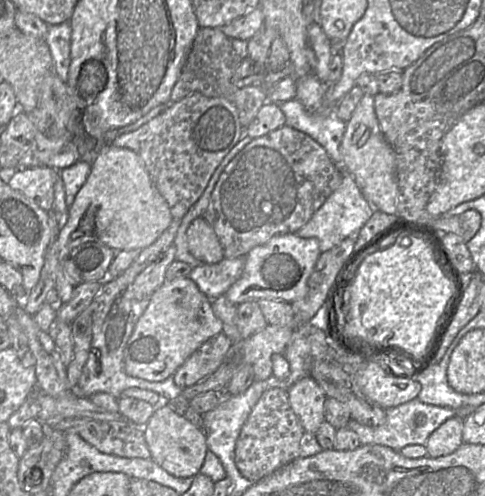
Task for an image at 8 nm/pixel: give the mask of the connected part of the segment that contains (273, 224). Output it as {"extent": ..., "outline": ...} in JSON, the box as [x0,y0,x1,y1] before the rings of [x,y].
{"extent":[203,125,342,258],"outline":[[[283,125],[282,127],[269,132],[268,134],[252,139],[226,166],[220,175],[210,196],[209,204],[203,217],[214,229],[224,250],[224,257],[235,258],[245,257],[248,252],[258,246],[265,244],[275,235],[295,233],[302,228],[323,205],[326,199],[341,185],[342,172],[327,154],[326,150],[307,134]]]}

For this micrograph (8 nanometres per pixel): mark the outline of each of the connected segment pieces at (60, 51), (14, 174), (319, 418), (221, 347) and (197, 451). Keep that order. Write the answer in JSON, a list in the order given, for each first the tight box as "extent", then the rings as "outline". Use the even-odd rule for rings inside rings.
[{"extent":[44,21,71,83],"outline":[[[69,21],[61,24],[49,25],[48,32],[44,38],[49,46],[54,63],[54,71],[59,78],[66,83],[71,62],[71,24]]]},{"extent":[7,166,59,211],"outline":[[[36,166],[11,171],[7,175],[7,183],[43,210],[51,211],[54,203],[54,185],[59,177],[59,171],[52,167]]]},{"extent":[288,376,327,434],"outline":[[[305,376],[288,390],[290,405],[305,432],[316,434],[325,420],[324,403],[327,398],[324,390],[312,376]]]},{"extent":[175,332,231,389],"outline":[[[224,332],[210,337],[176,370],[175,383],[184,389],[201,382],[216,371],[231,345]]]},{"extent":[143,402,208,478],"outline":[[[162,402],[156,407],[143,426],[143,431],[152,460],[165,471],[181,478],[194,477],[200,473],[208,450],[205,432],[177,414],[167,402]]]}]

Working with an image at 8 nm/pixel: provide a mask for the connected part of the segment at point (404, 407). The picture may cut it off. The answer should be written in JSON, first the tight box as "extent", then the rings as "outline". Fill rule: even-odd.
{"extent":[347,398,456,452],"outline":[[[418,398],[412,399],[396,407],[386,409],[385,412],[386,421],[382,425],[367,426],[350,419],[347,427],[357,433],[361,445],[379,444],[400,452],[403,447],[408,445],[416,444],[424,446],[433,431],[447,419],[456,415],[456,411],[453,409],[423,403]],[[420,413],[423,413],[427,418],[423,426],[418,426],[415,423],[415,417]]]}

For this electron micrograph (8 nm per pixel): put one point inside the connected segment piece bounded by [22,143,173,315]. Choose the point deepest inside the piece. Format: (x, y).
(118, 205)

